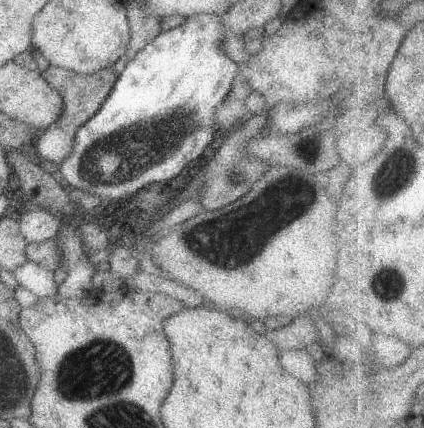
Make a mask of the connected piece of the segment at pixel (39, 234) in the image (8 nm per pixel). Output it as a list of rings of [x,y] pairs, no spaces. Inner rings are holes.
[[[41,208],[29,209],[19,216],[19,233],[26,243],[42,243],[56,235],[60,220]]]

